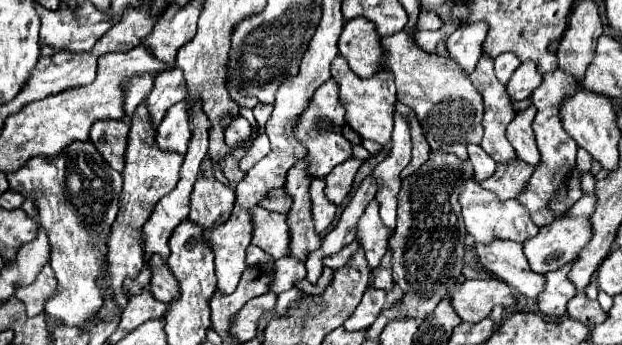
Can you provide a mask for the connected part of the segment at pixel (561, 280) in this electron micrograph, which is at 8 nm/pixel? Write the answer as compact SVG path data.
M564 265L562 269L544 275L546 285L544 291L538 295L538 305L546 317L560 319L562 315L566 315L566 305L576 295L576 287L568 279L570 269L572 265Z

